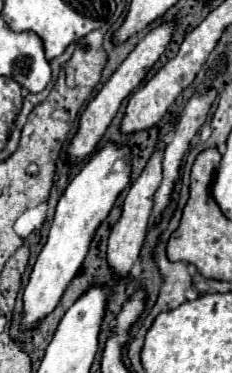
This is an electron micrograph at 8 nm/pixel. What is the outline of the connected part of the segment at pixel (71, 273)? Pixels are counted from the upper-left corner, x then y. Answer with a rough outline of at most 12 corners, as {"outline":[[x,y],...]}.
{"outline":[[130,149],[94,153],[58,201],[22,297],[22,331],[58,307],[130,179]]}

